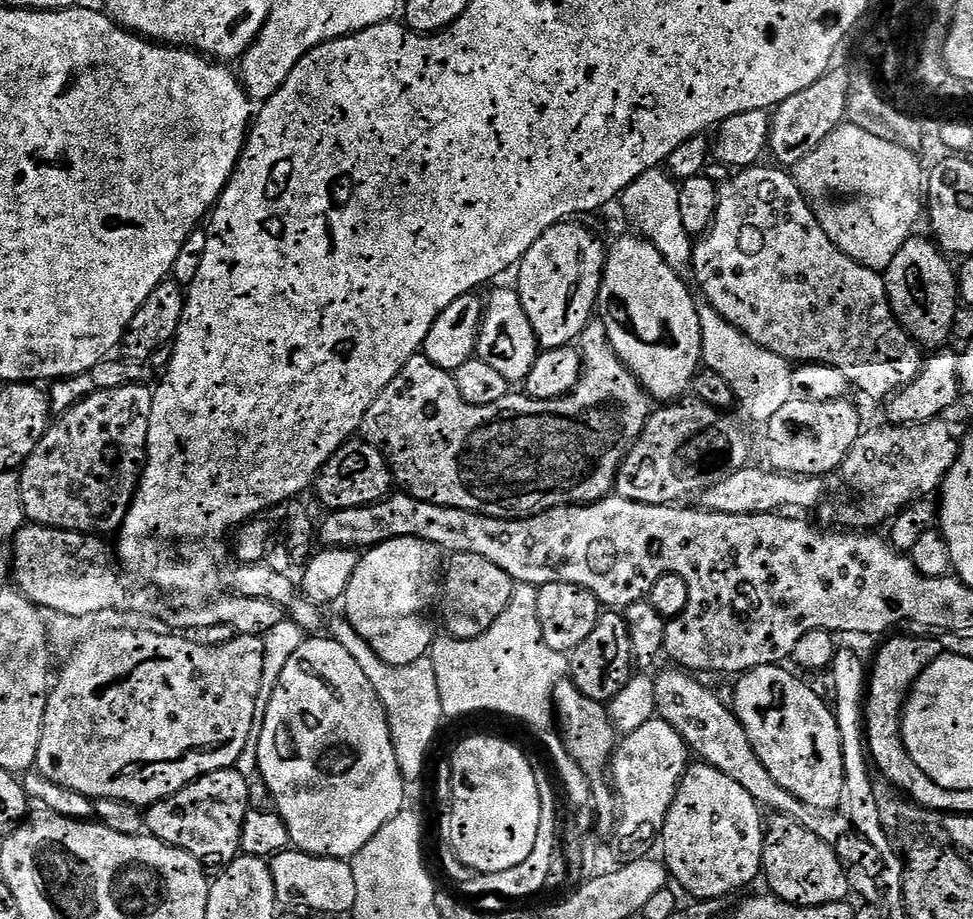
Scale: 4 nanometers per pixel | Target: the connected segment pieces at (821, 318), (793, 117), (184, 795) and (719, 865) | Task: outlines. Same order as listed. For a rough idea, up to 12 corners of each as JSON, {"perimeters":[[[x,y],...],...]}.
{"perimeters":[[[737,171],[692,251],[758,346],[872,396],[921,349],[787,171]],[[844,70],[776,105],[770,152],[794,166],[845,123]],[[227,768],[147,809],[148,832],[205,865],[241,855],[247,778]],[[696,762],[662,829],[697,901],[762,872],[761,805]]]}

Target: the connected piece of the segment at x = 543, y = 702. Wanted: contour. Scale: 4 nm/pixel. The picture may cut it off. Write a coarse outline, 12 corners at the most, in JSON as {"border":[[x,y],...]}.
{"border":[[513,599],[434,667],[456,716],[554,724],[570,664],[542,612]]}

